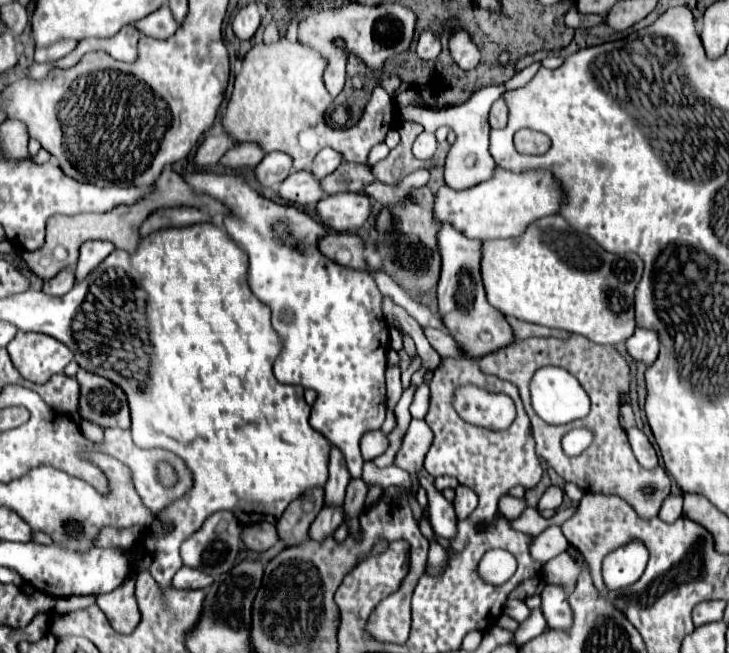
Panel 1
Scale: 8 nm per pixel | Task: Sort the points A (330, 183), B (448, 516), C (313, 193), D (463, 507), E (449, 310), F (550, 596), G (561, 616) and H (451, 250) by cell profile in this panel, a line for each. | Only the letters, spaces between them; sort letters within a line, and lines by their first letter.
A
B
C
D
E H
F G

